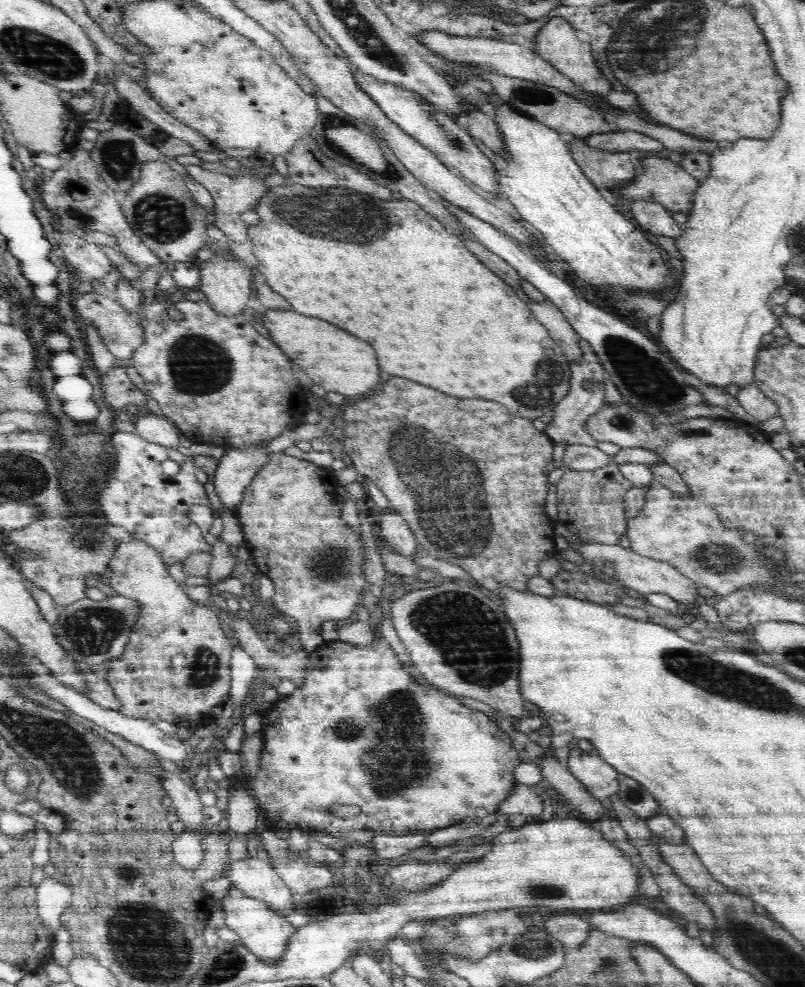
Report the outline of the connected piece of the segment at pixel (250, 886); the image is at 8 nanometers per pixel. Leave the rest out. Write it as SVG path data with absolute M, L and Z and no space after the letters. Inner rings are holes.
M244 859L241 861L231 861L227 876L217 878L216 882L208 882L208 894L216 900L223 899L231 887L239 888L246 897L257 898L268 905L270 910L280 915L287 915L293 912L293 894L284 884L280 875L273 869L271 863L262 862L260 859Z

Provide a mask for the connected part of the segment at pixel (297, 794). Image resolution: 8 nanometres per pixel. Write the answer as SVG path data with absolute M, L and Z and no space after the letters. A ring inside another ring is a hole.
M376 632L376 640L372 644L366 644L366 646L352 646L352 644L344 644L342 641L326 641L322 646L317 646L318 648L314 652L308 652L310 660L306 663L306 676L304 676L302 688L296 688L296 692L290 698L280 700L276 704L276 708L272 708L270 714L264 716L264 738L266 738L264 746L266 748L264 748L264 754L262 754L258 778L254 782L240 780L238 784L242 784L244 789L255 800L258 800L258 804L266 812L272 826L276 824L278 828L282 828L282 826L288 826L288 824L304 822L306 826L318 832L328 832L331 837L356 840L356 842L364 844L369 840L372 841L376 834L430 834L436 829L458 824L463 818L483 817L487 814L496 813L499 810L500 803L512 794L511 790L517 784L513 774L521 760L518 751L512 746L508 734L504 733L494 722L494 719L488 717L485 713L469 708L459 699L450 698L450 695L442 696L440 690L426 690L426 694L416 692L416 688L412 688L412 684L416 684L414 676L404 668L404 664L400 664L396 652L390 648L390 644L384 640L384 637L378 636L378 634L380 633ZM404 738L424 738L422 752L418 752L414 746L404 748ZM374 756L380 756L380 760L384 764L372 764ZM416 758L422 758L426 764L418 764ZM337 803L346 806L358 805L361 811L358 816L342 819L330 811L330 806Z

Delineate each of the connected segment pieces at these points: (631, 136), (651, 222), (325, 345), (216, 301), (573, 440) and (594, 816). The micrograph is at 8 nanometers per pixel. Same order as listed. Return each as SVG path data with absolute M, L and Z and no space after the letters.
M611 130L602 134L591 134L584 139L592 147L600 147L610 151L630 152L630 150L640 150L653 152L662 150L665 147L655 138L632 130Z
M634 201L631 202L631 211L644 230L673 239L679 235L680 224L676 223L670 212L665 212L660 204L652 201Z
M280 307L268 308L261 319L273 342L292 363L302 367L302 372L308 374L313 384L322 386L326 392L338 392L346 398L360 398L374 390L376 382L380 382L380 368L374 348L338 326L334 328L324 320L308 318L298 312L284 312Z
M214 258L201 265L198 289L210 299L210 305L227 316L239 314L250 298L252 272L234 258Z
M588 341L582 342L580 349L582 349L582 358L578 359L576 364L573 362L570 364L569 393L553 408L553 420L540 426L554 446L562 443L566 445L582 444L584 446L597 446L596 444L598 444L598 440L587 433L586 424L603 406L606 392L603 380L606 377L609 378L609 374L604 370L602 362L599 361L598 355Z
M554 748L544 749L538 764L544 778L550 782L552 791L564 796L570 808L582 812L584 814L582 818L586 817L592 824L600 820L604 814L616 818L614 808L604 808L601 800L596 799L596 796L592 795L567 767L559 763L552 755L553 752Z

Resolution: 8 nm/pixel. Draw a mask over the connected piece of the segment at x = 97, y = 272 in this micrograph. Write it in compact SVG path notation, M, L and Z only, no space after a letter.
M58 226L55 240L75 274L89 278L90 281L103 280L110 274L113 264L96 243L88 242L76 234L64 233Z

